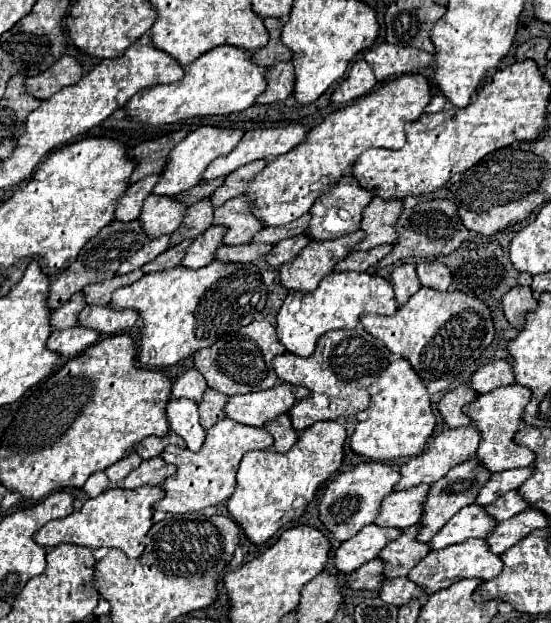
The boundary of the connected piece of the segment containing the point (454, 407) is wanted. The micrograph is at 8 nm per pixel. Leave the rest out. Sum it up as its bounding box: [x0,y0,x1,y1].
[438,384,480,428]

